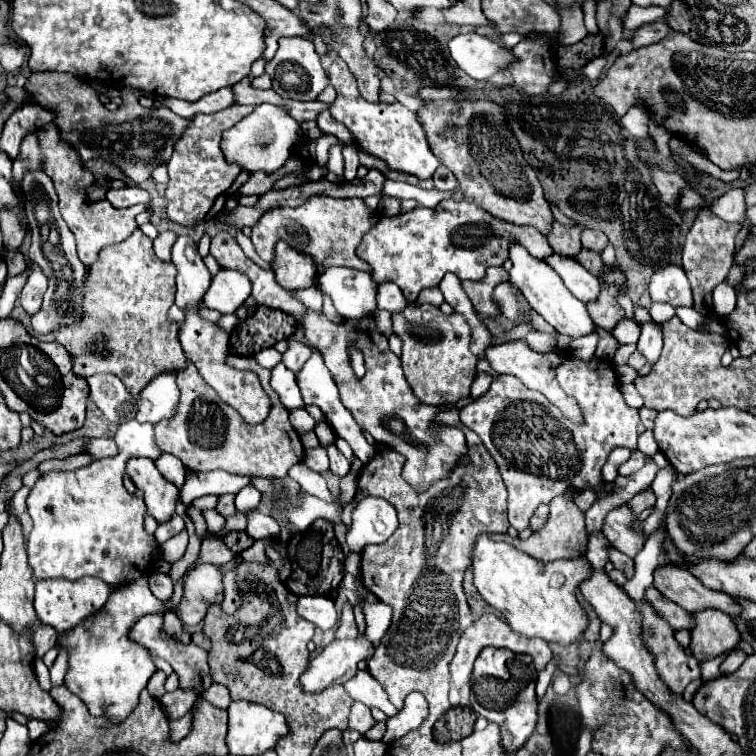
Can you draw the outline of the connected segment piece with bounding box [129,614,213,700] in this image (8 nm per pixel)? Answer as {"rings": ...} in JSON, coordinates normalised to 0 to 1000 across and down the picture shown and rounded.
{"rings":[[[194,812],[187,815],[171,833],[171,844],[187,854],[192,854],[194,860],[200,860],[200,865],[213,868],[216,873],[221,873],[229,886],[237,894],[237,910],[239,913],[255,913],[261,918],[261,923],[269,923],[269,915],[276,913],[276,907],[282,905],[279,894],[276,894],[276,878],[274,878],[274,862],[258,852],[239,852],[234,847],[229,847],[224,839],[216,836],[216,817],[210,812]]]}

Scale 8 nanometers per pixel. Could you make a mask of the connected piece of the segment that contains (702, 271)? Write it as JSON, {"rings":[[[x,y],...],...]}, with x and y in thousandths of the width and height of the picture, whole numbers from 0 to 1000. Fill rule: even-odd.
{"rings":[[[925,278],[925,286],[917,296],[917,302],[909,310],[909,320],[903,328],[903,357],[909,360],[909,368],[914,373],[917,384],[917,407],[927,415],[940,415],[940,384],[946,376],[959,370],[964,362],[964,354],[970,352],[970,331],[972,331],[972,312],[978,307],[978,296],[967,296],[954,291],[938,278]]]}

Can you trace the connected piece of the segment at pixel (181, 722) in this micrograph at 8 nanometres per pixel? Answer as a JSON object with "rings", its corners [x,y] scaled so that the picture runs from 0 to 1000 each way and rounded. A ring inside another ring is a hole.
{"rings":[[[253,937],[245,947],[239,947],[234,952],[226,952],[226,976],[229,979],[239,979],[242,974],[247,974],[253,968],[253,963],[255,963],[255,939],[258,937]]]}

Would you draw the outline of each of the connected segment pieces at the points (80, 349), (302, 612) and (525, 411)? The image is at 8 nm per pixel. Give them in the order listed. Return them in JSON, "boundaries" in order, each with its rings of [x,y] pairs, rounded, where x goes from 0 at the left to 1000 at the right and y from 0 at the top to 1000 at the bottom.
{"boundaries":[[[[179,304],[171,317],[142,325],[131,333],[128,347],[115,357],[115,365],[110,370],[110,415],[99,429],[83,431],[70,437],[73,452],[86,458],[86,463],[94,471],[97,492],[110,500],[118,500],[131,492],[144,492],[165,503],[165,511],[173,521],[184,521],[202,500],[202,495],[210,495],[218,487],[226,489],[242,489],[245,487],[245,468],[237,455],[237,429],[221,423],[224,407],[231,402],[231,352],[229,347],[213,347],[202,333],[202,317],[194,315],[187,304]]],[[[396,788],[393,812],[425,833],[435,833],[446,823],[446,810],[438,791],[430,788]]],[[[750,463],[742,471],[745,479],[734,484],[734,495],[747,521],[766,534],[774,553],[771,561],[750,556],[718,521],[700,519],[689,503],[673,495],[655,497],[639,524],[610,540],[610,558],[636,579],[660,616],[673,651],[673,693],[684,701],[700,698],[700,685],[713,667],[726,667],[753,646],[790,648],[790,661],[803,659],[813,646],[811,638],[795,632],[795,619],[806,598],[816,590],[843,593],[845,545],[827,534],[811,479],[790,471],[774,479]]]]}

